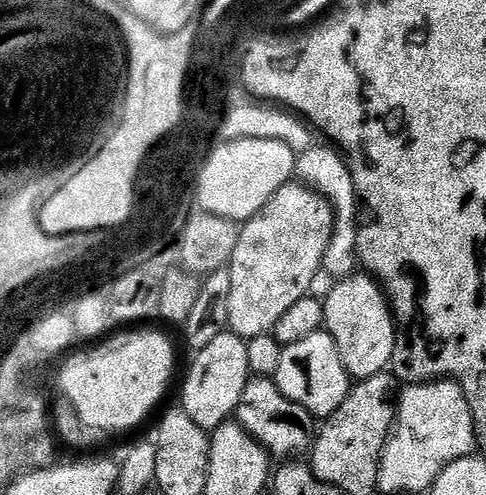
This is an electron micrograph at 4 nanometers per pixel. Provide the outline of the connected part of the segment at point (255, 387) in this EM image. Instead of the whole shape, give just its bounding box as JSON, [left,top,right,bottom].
[237,378,313,458]

